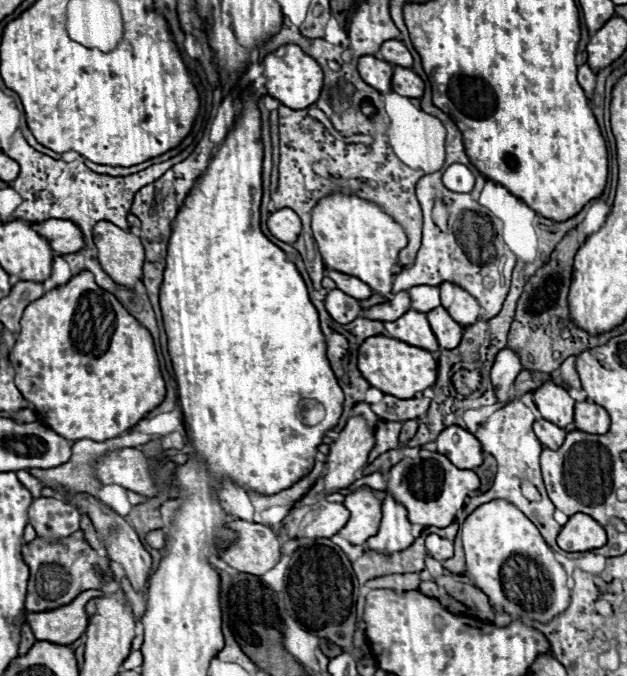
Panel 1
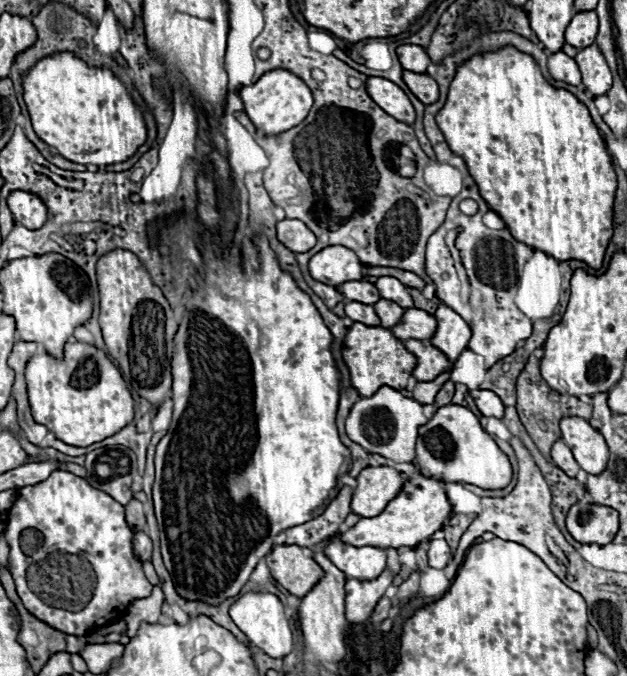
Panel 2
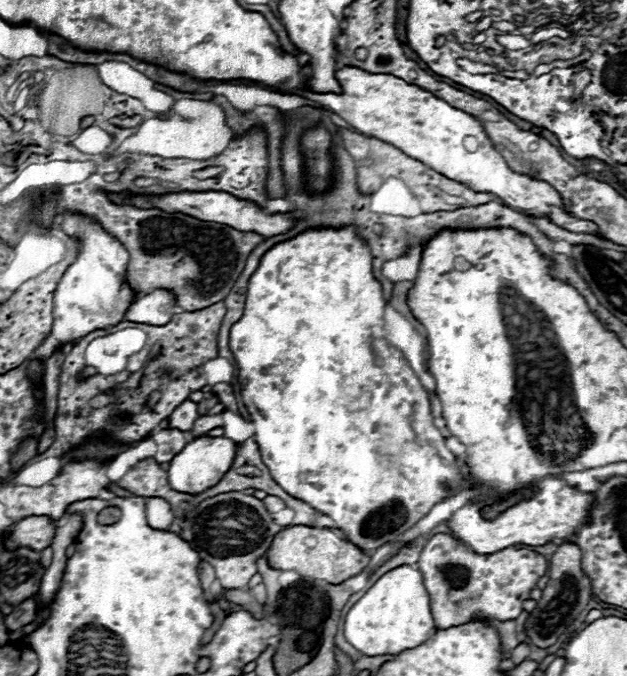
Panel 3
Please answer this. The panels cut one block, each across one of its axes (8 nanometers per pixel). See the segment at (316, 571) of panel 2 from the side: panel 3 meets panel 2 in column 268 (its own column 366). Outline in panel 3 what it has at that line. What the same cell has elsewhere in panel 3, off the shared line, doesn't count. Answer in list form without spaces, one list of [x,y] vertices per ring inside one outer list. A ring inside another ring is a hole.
[[[290,526],[282,530],[278,536],[274,536],[274,544],[270,552],[266,554],[268,562],[274,568],[280,570],[296,570],[304,578],[312,580],[326,580],[330,584],[342,584],[344,580],[364,572],[370,566],[370,556],[364,554],[356,544],[352,544],[348,538],[338,536],[340,532],[322,530],[322,528],[310,528],[310,526]],[[306,536],[316,538],[316,546],[308,548],[304,544]]]

